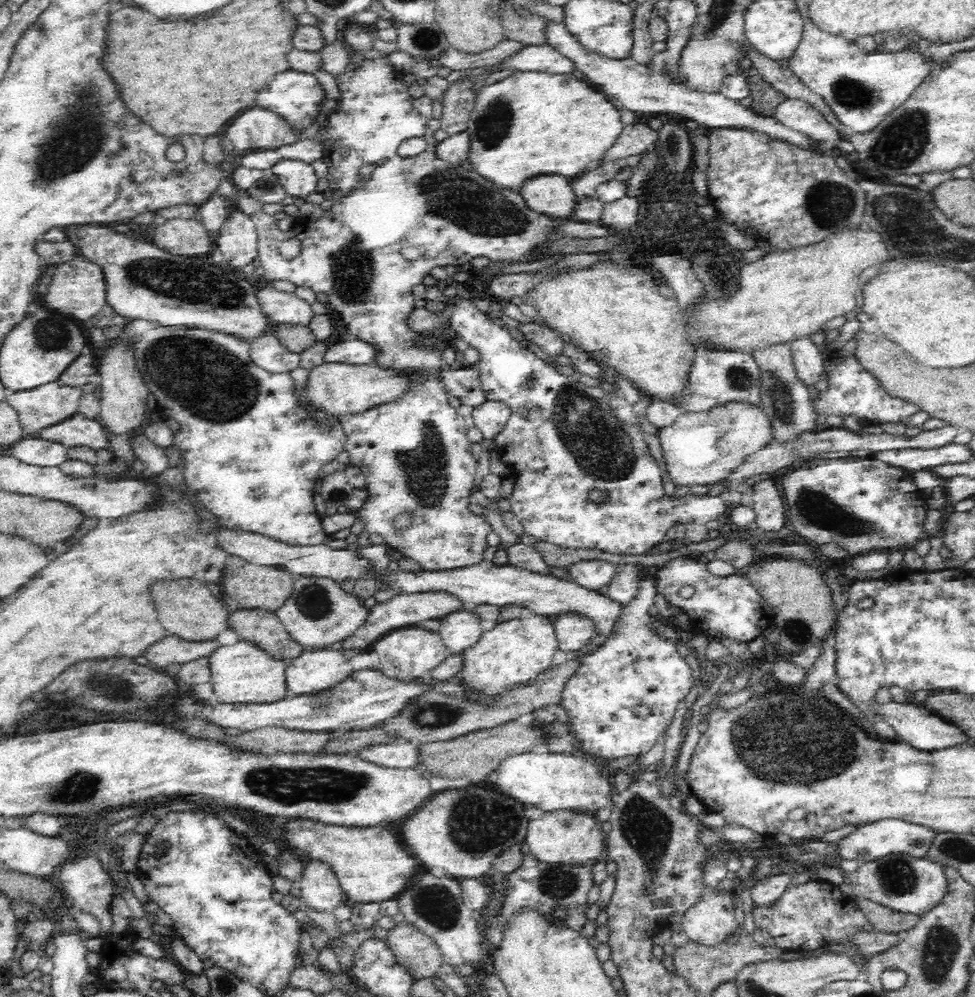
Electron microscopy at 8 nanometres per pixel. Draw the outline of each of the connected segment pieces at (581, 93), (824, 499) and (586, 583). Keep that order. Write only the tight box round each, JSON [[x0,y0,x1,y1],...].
[[467,71,624,192],[780,456,928,556],[567,557,618,591]]

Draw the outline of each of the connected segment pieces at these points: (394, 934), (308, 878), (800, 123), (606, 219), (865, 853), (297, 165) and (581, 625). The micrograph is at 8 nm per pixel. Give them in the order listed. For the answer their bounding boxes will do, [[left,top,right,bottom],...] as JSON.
[[385,924,443,981],[300,860,346,914],[773,97,840,148],[600,195,641,232],[838,820,936,864],[269,160,319,200],[552,612,596,653]]

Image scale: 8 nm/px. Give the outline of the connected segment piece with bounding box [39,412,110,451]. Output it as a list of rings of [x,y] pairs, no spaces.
[[[78,412],[64,422],[42,430],[39,436],[60,442],[68,448],[87,446],[95,451],[102,450],[102,448],[110,449],[107,428],[102,426],[100,420],[84,418]]]

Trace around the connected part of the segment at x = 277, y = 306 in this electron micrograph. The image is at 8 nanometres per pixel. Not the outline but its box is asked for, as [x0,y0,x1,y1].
[257,285,314,327]

